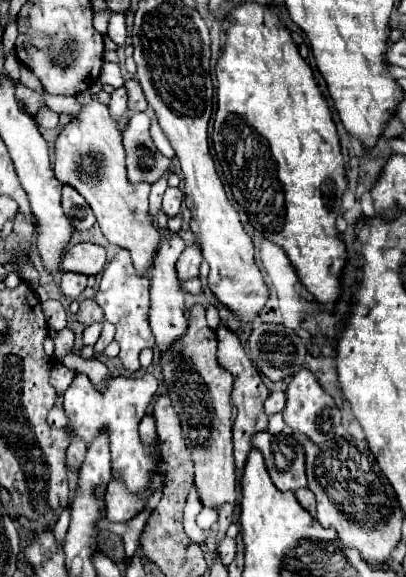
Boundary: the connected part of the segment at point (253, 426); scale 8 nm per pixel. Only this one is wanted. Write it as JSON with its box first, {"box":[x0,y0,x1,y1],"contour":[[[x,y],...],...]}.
{"box":[218,326,268,482],"contour":[[[224,326],[218,328],[218,360],[220,366],[224,366],[226,370],[230,370],[230,374],[234,376],[234,390],[232,390],[232,402],[238,408],[238,416],[232,424],[232,432],[234,432],[234,462],[236,462],[236,480],[240,482],[242,472],[244,472],[244,464],[246,458],[250,454],[252,446],[252,436],[256,432],[264,432],[268,426],[268,416],[264,412],[264,398],[268,398],[268,388],[264,386],[258,370],[254,368],[254,364],[250,362],[250,358],[246,356],[240,340],[236,338],[236,334],[232,334],[230,330],[226,330]]]}

